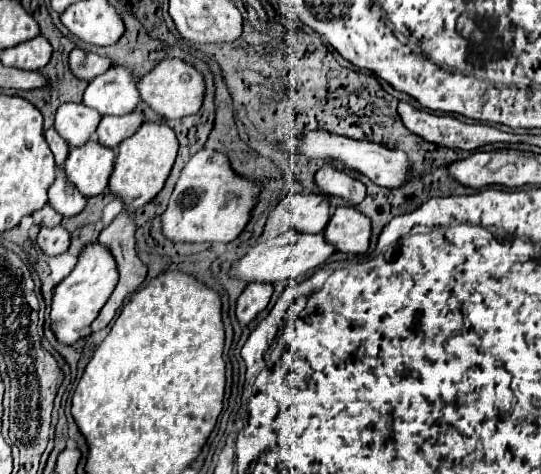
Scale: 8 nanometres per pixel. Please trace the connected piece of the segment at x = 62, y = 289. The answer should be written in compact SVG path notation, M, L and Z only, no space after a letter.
M99 243L87 245L85 251L79 255L77 267L53 291L51 331L55 333L59 343L73 345L83 337L83 329L87 329L91 325L91 321L99 315L101 307L107 303L109 295L115 289L117 279L119 279L119 273L117 273L111 253L107 249L103 249Z

